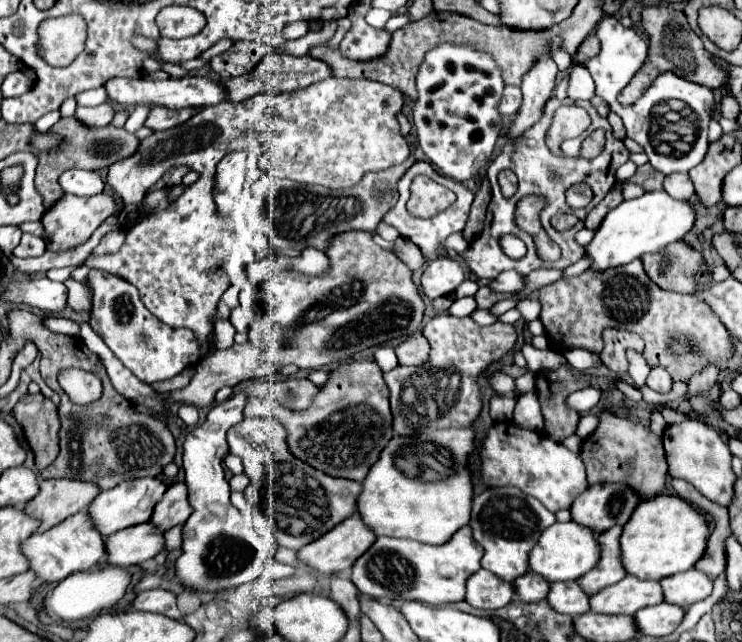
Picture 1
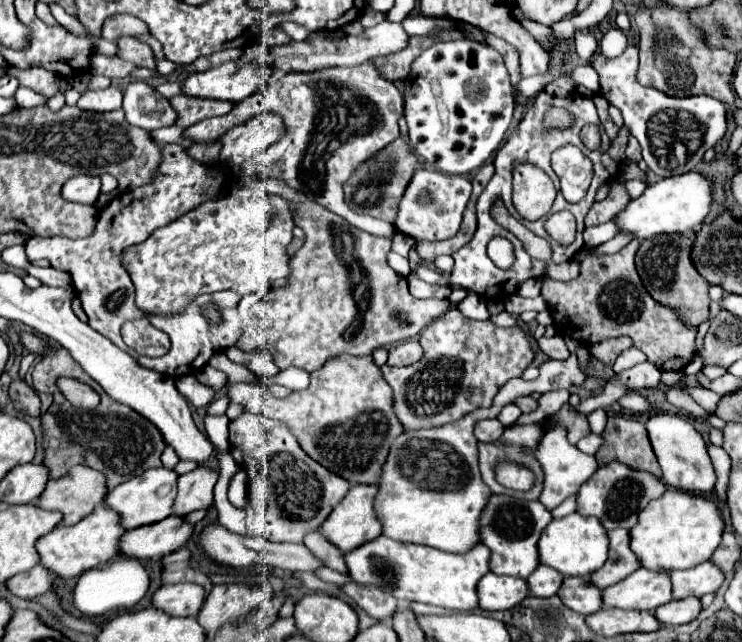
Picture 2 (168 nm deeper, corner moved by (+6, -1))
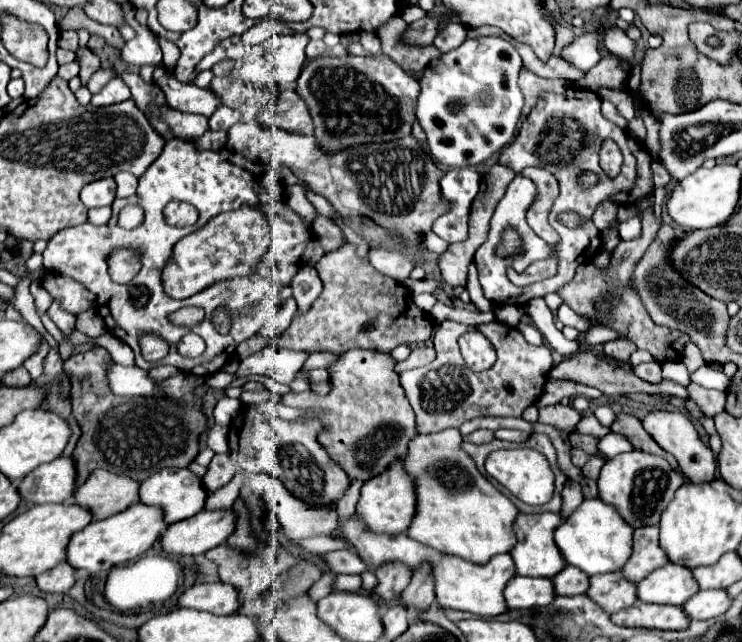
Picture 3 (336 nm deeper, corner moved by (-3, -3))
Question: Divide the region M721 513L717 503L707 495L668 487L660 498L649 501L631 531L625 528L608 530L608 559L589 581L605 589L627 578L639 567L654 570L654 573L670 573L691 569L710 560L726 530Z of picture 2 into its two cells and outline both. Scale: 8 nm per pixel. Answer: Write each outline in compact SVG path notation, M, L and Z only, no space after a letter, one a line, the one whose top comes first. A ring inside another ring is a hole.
M668 487L660 498L649 501L630 531L631 550L640 560L640 567L654 570L654 573L670 573L710 560L726 530L721 513L717 503L707 495Z
M614 528L608 530L609 550L608 559L603 567L590 576L589 581L595 586L605 589L627 578L640 567L640 560L636 558L630 546L630 530Z

